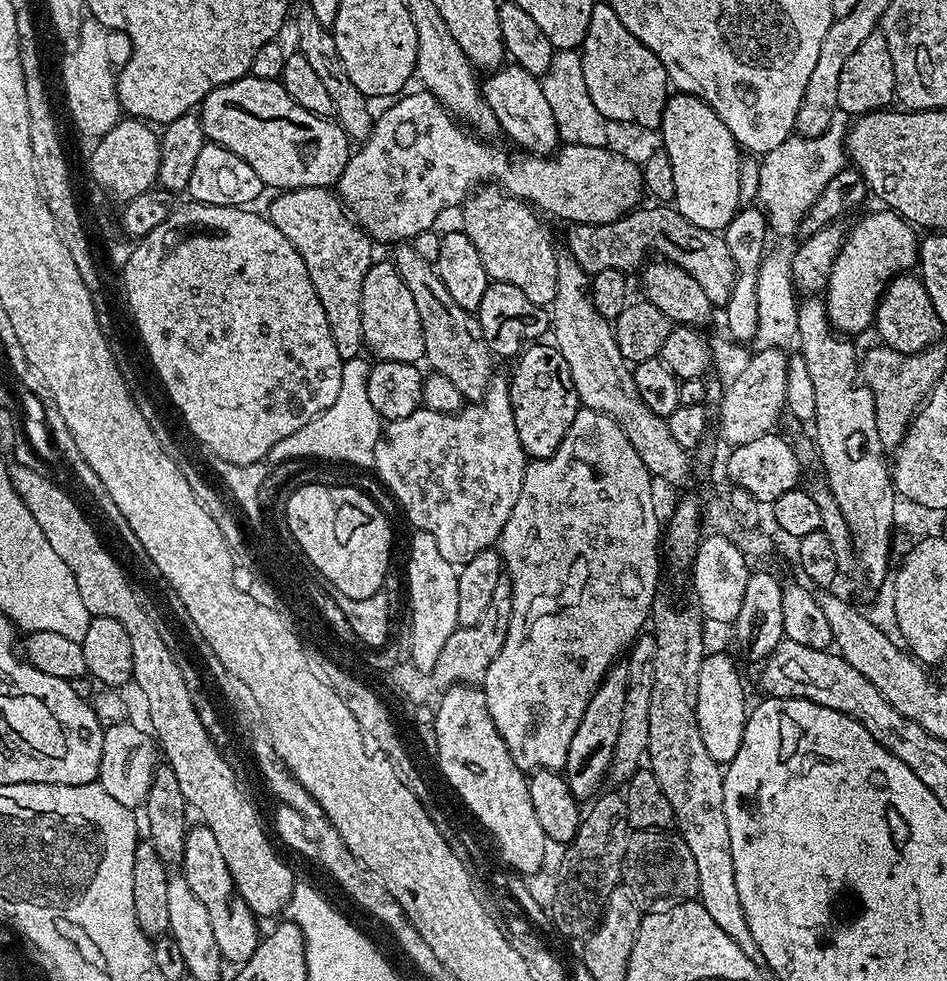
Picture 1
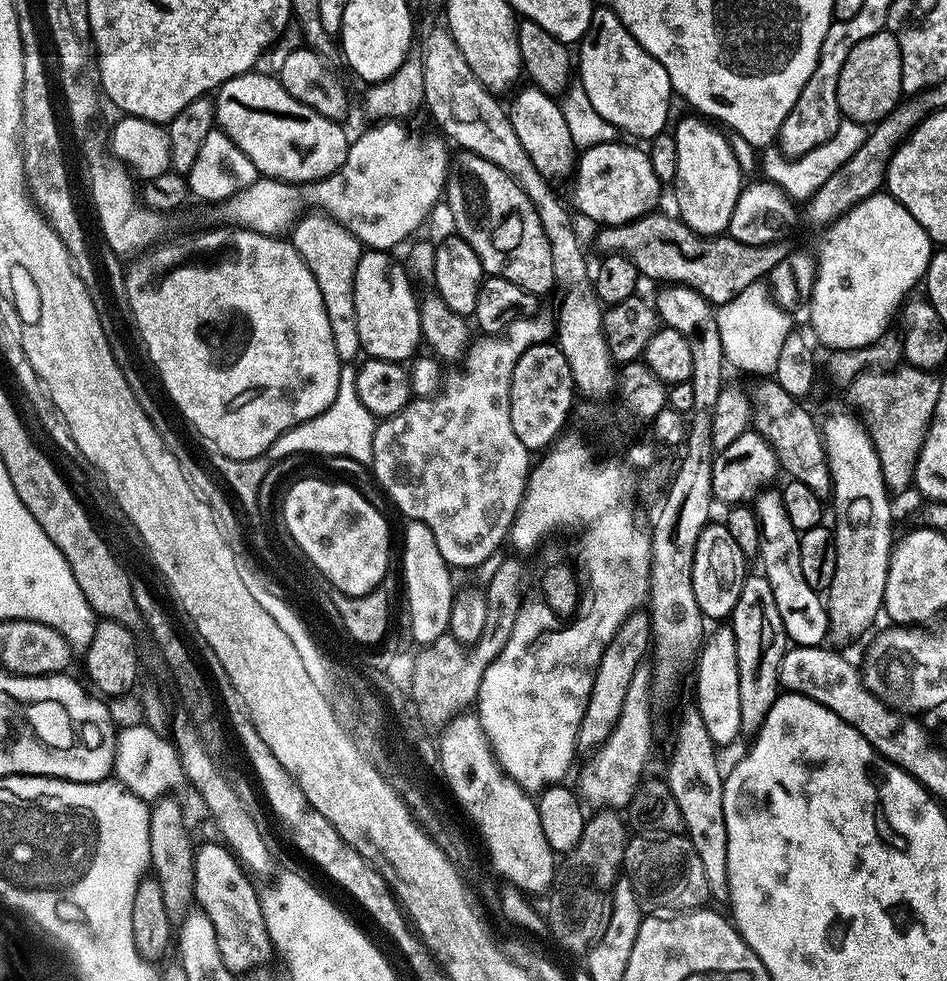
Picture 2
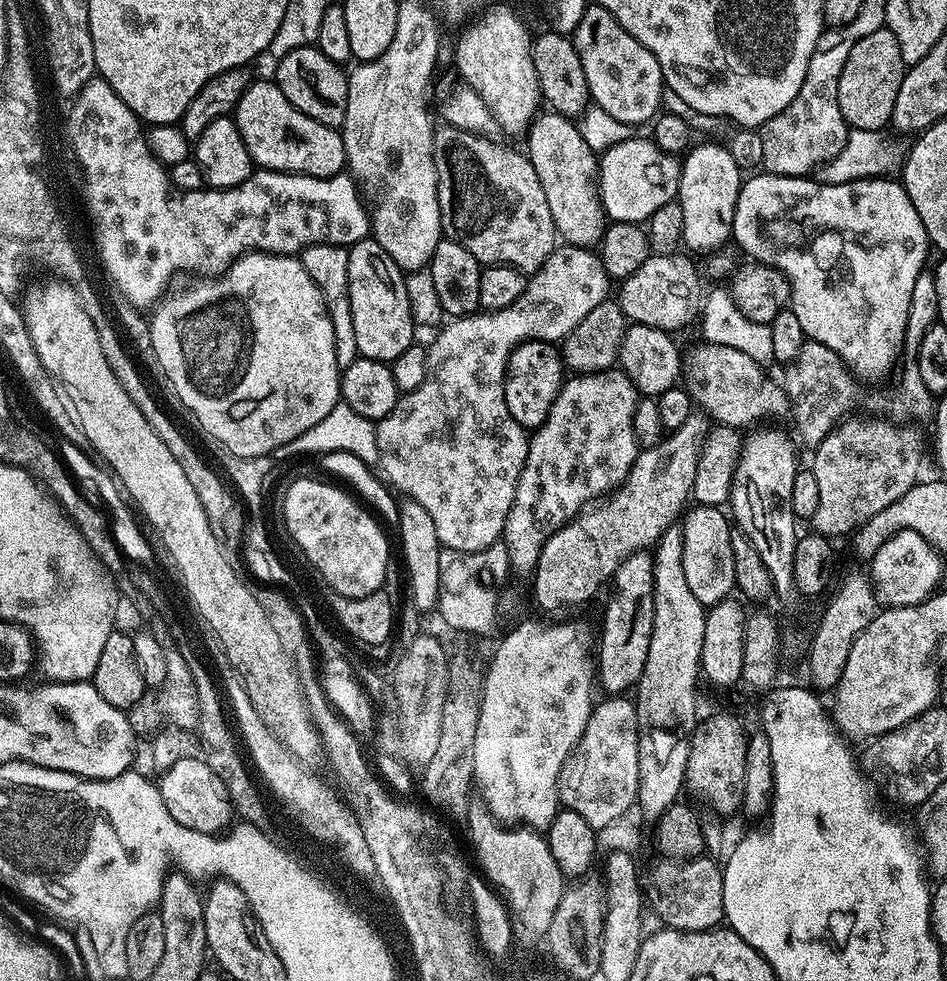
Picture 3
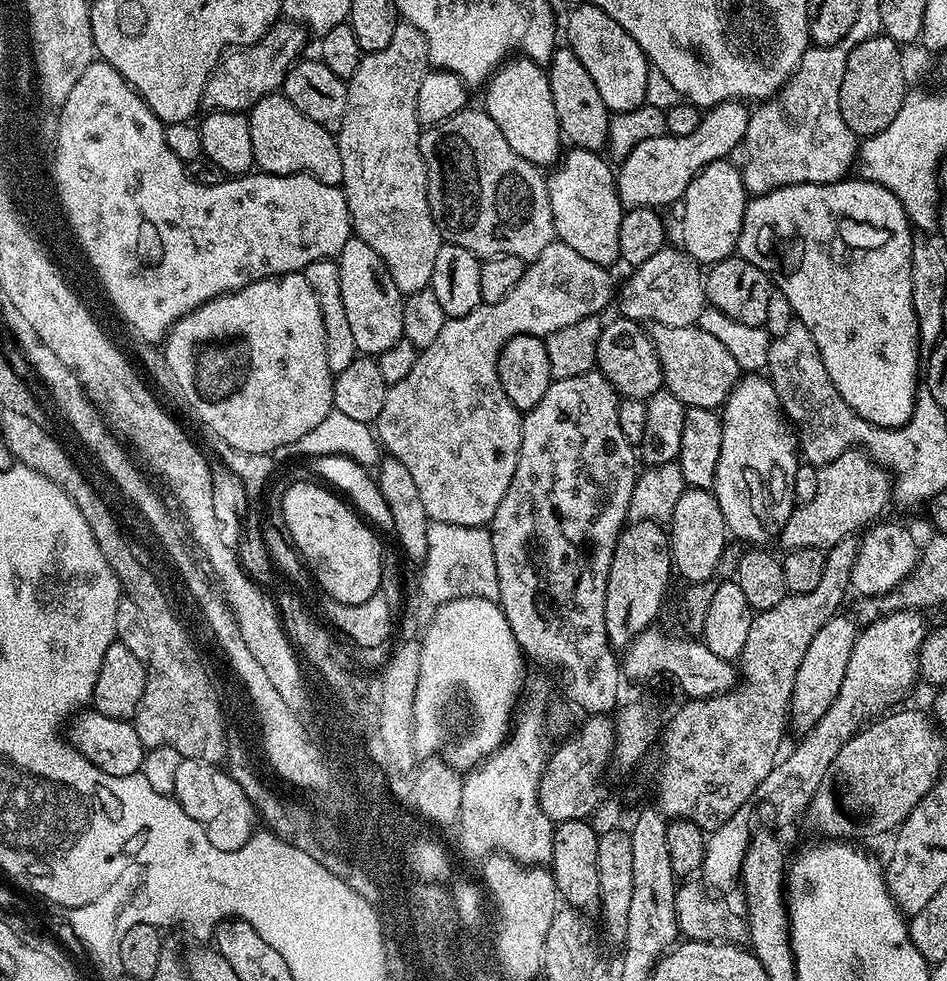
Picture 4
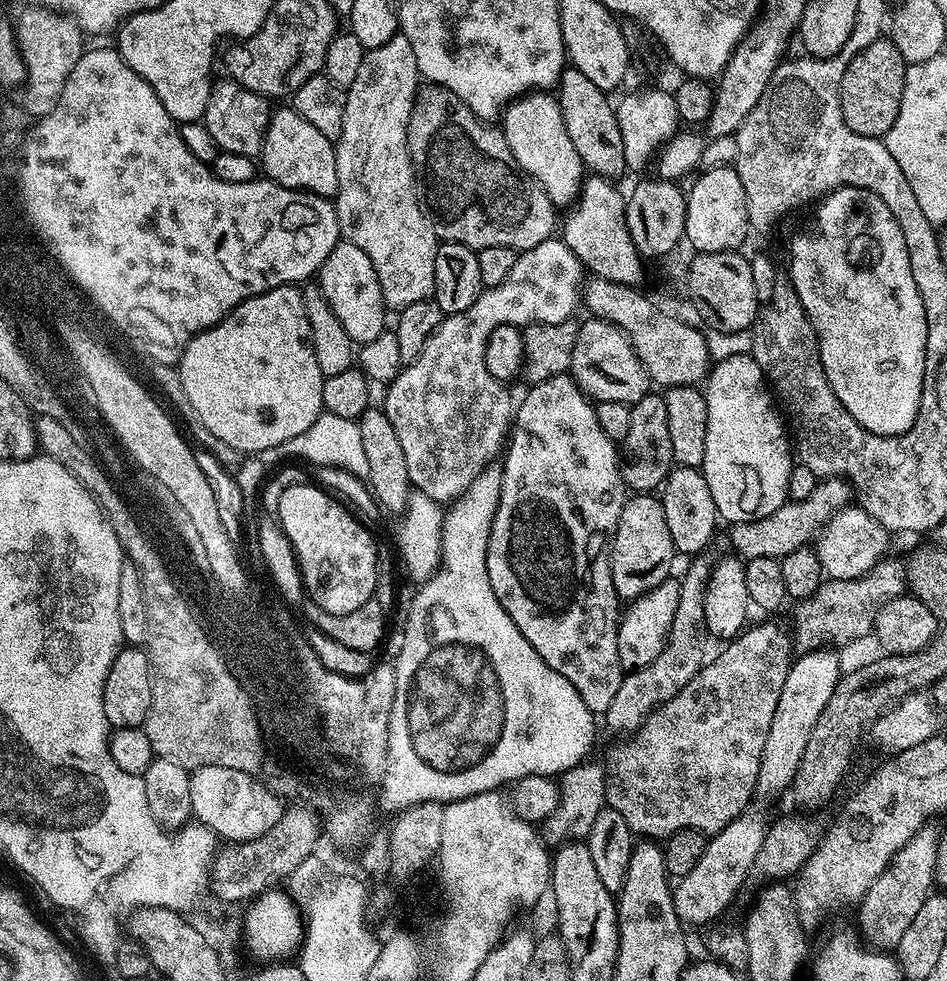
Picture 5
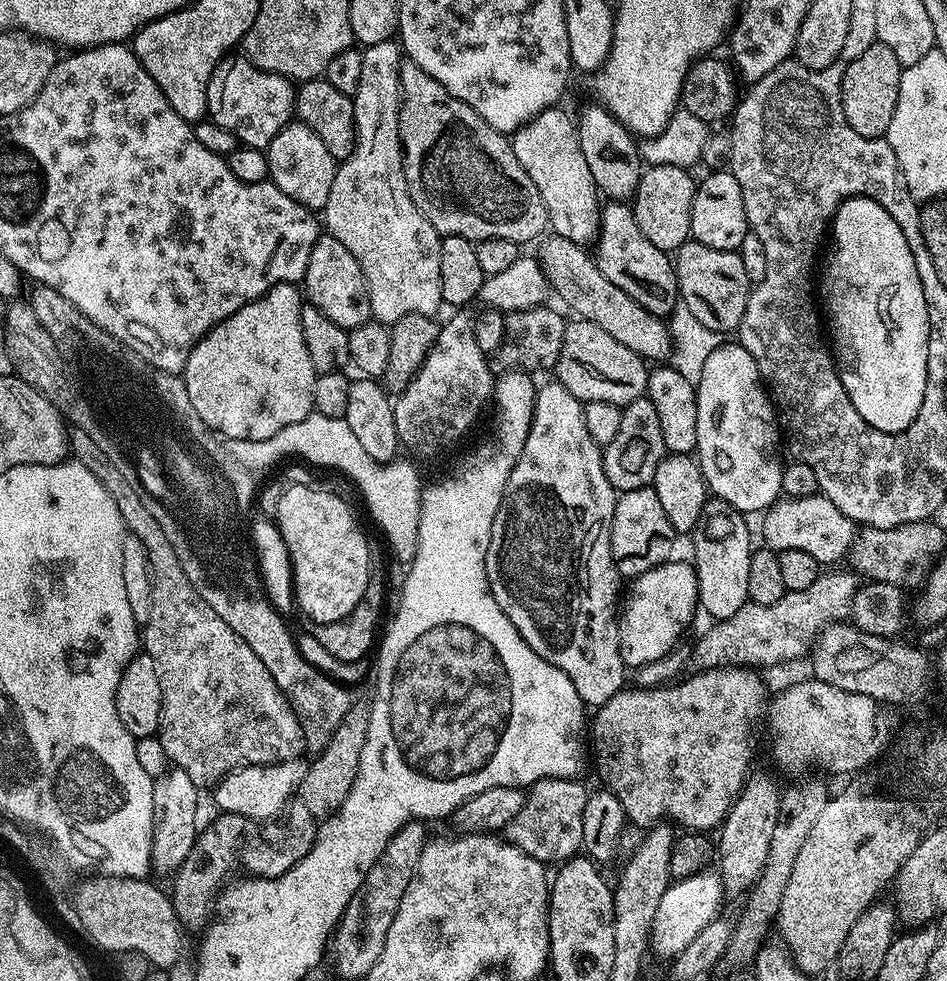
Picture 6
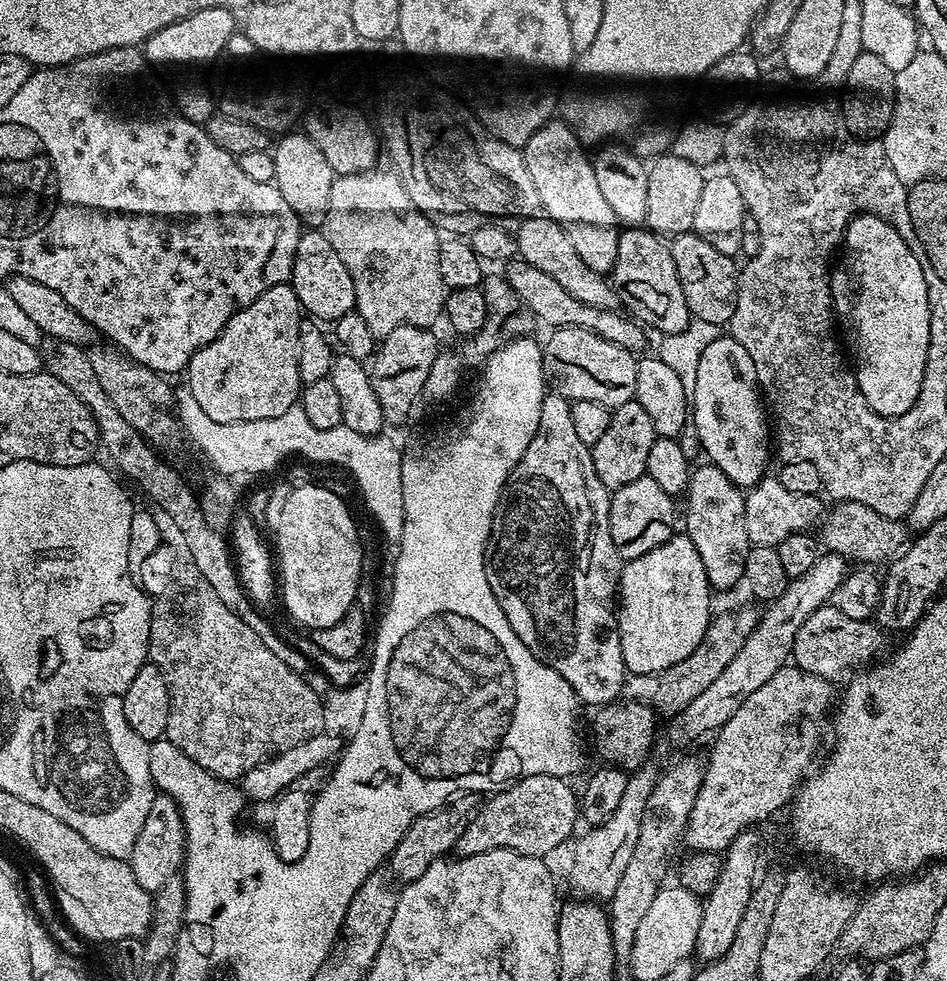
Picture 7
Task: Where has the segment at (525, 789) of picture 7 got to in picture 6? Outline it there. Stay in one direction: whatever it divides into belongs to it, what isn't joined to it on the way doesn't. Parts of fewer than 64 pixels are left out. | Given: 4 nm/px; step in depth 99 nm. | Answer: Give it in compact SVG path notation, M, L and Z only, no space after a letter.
M550 778L549 780L540 780L537 784L531 785L527 789L526 799L522 810L510 818L510 822L502 829L503 839L509 844L518 846L526 854L530 854L534 859L541 862L556 860L563 862L572 859L582 848L582 814L586 810L589 789L580 785L579 779L559 780Z

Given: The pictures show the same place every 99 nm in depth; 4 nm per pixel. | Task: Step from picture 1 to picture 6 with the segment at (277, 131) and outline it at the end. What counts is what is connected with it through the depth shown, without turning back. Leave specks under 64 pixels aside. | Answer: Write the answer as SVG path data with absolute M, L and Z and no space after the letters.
M290 122L272 139L266 149L268 153L268 175L271 183L282 190L294 202L313 210L323 210L326 198L330 198L330 186L334 186L334 174L338 162L326 150L326 145L310 126L299 122Z

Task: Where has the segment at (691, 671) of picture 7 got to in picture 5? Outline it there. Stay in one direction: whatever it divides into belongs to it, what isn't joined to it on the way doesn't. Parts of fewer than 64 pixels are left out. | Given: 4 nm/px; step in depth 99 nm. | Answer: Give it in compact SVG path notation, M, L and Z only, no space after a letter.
M893 558L885 559L864 576L849 580L825 579L813 596L796 612L794 648L797 653L814 652L825 646L840 646L860 640L873 631L876 612L888 600L905 595L906 568Z

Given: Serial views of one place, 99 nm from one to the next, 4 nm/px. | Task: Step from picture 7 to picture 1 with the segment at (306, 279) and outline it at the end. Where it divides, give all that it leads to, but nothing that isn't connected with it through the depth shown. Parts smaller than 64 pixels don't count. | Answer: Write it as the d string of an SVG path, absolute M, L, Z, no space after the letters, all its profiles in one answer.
M377 259L362 282L362 334L367 351L376 355L377 361L393 360L416 364L424 360L424 339L422 322L414 306L406 282L398 274L395 263Z

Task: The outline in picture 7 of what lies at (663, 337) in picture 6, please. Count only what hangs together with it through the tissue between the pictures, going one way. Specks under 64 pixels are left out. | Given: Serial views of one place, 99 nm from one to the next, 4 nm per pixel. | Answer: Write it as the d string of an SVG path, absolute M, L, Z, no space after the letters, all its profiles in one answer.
M537 214L529 220L519 221L514 235L519 259L524 260L530 266L538 266L538 270L543 270L545 274L550 274L550 278L554 278L554 282L559 282L574 298L599 308L615 309L617 307L616 289L601 273L590 270L590 266L582 262L581 256L574 251L570 238L566 238L558 222L554 222L546 215Z

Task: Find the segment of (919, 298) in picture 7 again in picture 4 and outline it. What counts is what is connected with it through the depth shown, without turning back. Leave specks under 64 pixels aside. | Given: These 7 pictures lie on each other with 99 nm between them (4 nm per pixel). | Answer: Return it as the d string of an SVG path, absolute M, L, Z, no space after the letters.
M845 178L833 184L791 184L763 192L761 196L752 196L744 211L744 221L740 237L736 243L736 252L746 262L758 266L772 281L774 288L786 294L795 319L810 330L814 338L814 346L818 346L818 354L822 364L826 366L826 374L830 374L830 382L834 382L834 390L842 394L842 398L866 422L877 424L879 428L901 428L912 417L916 405L918 391L918 373L922 368L922 345L918 334L918 318L914 314L914 298L912 297L912 242L914 228L910 223L902 202L886 186L875 184L873 180L863 178Z

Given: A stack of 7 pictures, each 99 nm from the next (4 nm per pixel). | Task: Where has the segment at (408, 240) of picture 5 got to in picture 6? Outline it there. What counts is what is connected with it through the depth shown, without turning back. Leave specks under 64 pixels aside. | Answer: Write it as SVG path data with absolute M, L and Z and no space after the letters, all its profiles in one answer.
M395 39L369 44L362 51L362 82L352 95L356 145L347 160L337 167L330 198L322 210L322 224L327 235L338 238L358 260L368 287L370 310L381 324L393 325L406 314L435 317L442 308L442 284L438 274L441 235L414 206L404 177L404 162L400 151L400 62L402 48Z

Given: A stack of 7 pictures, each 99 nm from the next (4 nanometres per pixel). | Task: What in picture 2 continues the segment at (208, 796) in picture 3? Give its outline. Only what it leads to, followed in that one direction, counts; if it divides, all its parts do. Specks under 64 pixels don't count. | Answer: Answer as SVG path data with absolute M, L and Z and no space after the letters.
M144 722L119 729L116 737L115 779L145 802L155 802L167 797L174 793L172 791L175 790L176 784L185 783L177 745L175 743L172 745L170 741L164 739L168 738L155 732Z

